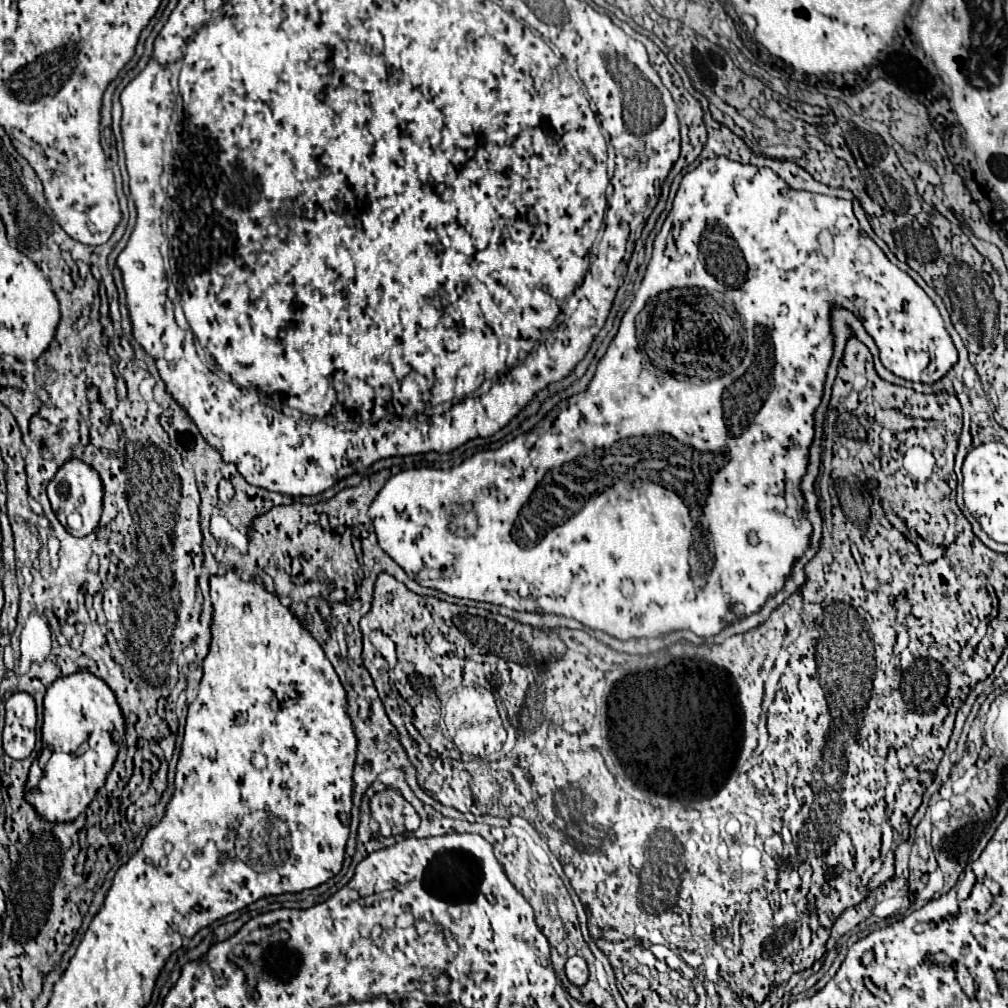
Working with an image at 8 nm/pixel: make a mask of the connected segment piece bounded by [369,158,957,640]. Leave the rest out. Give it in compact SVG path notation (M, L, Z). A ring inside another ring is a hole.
M707 158L707 160L701 160L701 164L699 164L699 166L697 166L697 168L695 168L695 170L693 170L693 172L687 172L687 174L685 174L685 176L683 176L683 180L681 180L681 186L679 186L679 192L677 192L677 196L675 196L675 200L673 200L673 208L671 208L671 212L669 212L669 216L667 216L667 220L665 220L665 224L663 224L663 228L661 228L661 232L659 232L659 236L657 236L657 238L655 238L655 248L653 248L653 256L651 256L651 262L649 262L649 266L647 266L647 272L645 272L645 278L643 278L643 284L641 284L641 288L639 288L639 292L637 292L637 294L635 294L635 300L633 300L633 304L631 304L631 306L629 306L629 310L627 310L627 312L625 312L625 316L623 316L623 318L621 318L621 326L619 326L619 332L617 332L617 336L615 336L615 338L613 338L613 342L611 342L611 344L609 344L609 348L607 348L607 352L605 352L605 356L603 356L603 358L601 358L601 360L599 360L599 364L597 364L597 372L595 372L595 376L593 376L593 380L591 380L591 382L589 382L589 386L587 386L587 390L585 390L585 392L581 392L581 394L575 394L575 396L571 396L571 398L569 398L569 400L565 400L565 402L561 402L561 404L557 404L557 406L555 406L555 408L553 408L553 410L551 410L551 412L549 412L549 414L547 414L547 418L545 418L545 420L543 420L543 422L541 422L541 424L539 424L539 428L537 428L537 440L535 440L535 444L533 444L533 446L529 446L529 448L527 448L527 444L525 444L525 442L521 442L521 438L515 438L515 440L513 440L513 442L509 442L509 444L505 444L505 446L501 446L501 448L499 448L499 450L487 450L487 452L479 452L479 454L475 454L475 456L473 456L473 458L469 458L469 460L465 460L465 462L463 462L463 464L459 464L459 466L455 466L455 468L451 468L451 470L435 470L435 468L419 468L419 470L405 470L405 472L399 472L399 474L395 474L395 476L391 476L391 478L389 478L389 480L387 480L387 482L385 482L385 486L383 486L383 488L381 488L381 490L379 490L379 494L377 494L377 498L375 498L375 500L373 500L373 504L371 504L371 508L369 508L369 516L371 516L371 522L373 522L373 528L375 528L375 534L377 534L377 540L379 540L379 546L381 546L381 548L383 548L383 550L385 550L385 552L387 552L387 554L389 554L389 556L391 556L391 558L393 558L393 560L395 560L395 562L397 562L397 564L399 564L399 566L401 566L401 568L403 568L403 570L405 570L405 572L407 572L407 576L409 576L409 578L413 578L413 580L415 580L415 582L419 582L419 584L421 584L421 586L429 586L429 588L437 588L437 590L441 590L441 592L445 592L445 594L451 594L451 596L457 596L457 598L471 598L471 600L481 600L481 602L491 602L491 604L503 604L503 606L507 606L507 608L511 608L511 610L519 610L519 612L523 612L523 610L537 610L537 612L539 612L539 608L541 608L541 612L549 612L549 614L563 614L563 616L571 616L571 618L575 618L575 620L579 620L579 622L581 622L581 624L585 624L585 626L589 626L589 628L595 628L595 630L603 630L603 632L609 632L609 634L613 634L613 636L617 636L617 638L621 638L621 640L627 640L627 638L641 638L641 636L665 636L665 634L669 634L669 632L673 632L673 630L693 630L693 632L695 632L695 634L699 634L699 636L713 636L713 634L717 634L717 632L721 632L721 630L723 630L723 628L725 628L725 626L727 626L727 624L733 624L733 622L737 622L737 620L739 620L739 618L741 618L741 616L747 616L747 614L751 614L751 612L757 612L757 610L759 610L759 606L763 606L763 604L765 604L765 600L767 600L767 598L769 598L769 596L773 596L773 594L775 594L775 592L777 592L777 590L781 590L781 588L783 588L783 582L785 582L785 578L787 578L787 576L789 576L789 574L791 574L791 566L793 566L793 562L795 562L795 560L797 560L797 558L799 558L799 556L801 556L801 554L803 554L803 552L805 552L805 550L807 550L807 546L809 546L809 536L811 536L811 524L809 524L809 522L807 522L807 518L805 518L805 516L803 516L803 510L801 510L801 512L797 512L797 526L795 526L795 520L793 520L793 518L789 518L789 516L787 516L787 512L785 512L785 510L787 510L787 500L785 500L785 480L793 480L793 484L795 484L795 486L797 486L797 484L799 484L799 478L803 478L803 474L805 474L805 470L807 470L807 450L809 450L809 446L811 446L811 442L813 442L813 412L815 412L815 408L817 408L817 406L819 406L819 402L821 402L821 396L823 396L823 382L825 382L825 372L827 372L827 366L829 366L829 360L831 360L831 356L833 356L833 336L831 336L831 320L829 320L829 310L831 310L831 304L839 304L839 306L845 306L845 308L849 308L849 310L853 310L853 312L855 312L855 316L857 316L857 318L861 318L861 320L863 320L863 324L865 324L865 328L867 328L867 332L869 332L869 334L871 334L871 336L875 336L875 342L877 342L877 346L879 346L879 352L881 352L881 354L917 354L917 382L935 382L935 380L939 380L939 378L941 378L941 376L945 376L945 374L947 374L947 370L949 370L949 368L951 368L951 366L955 366L955 362L957 362L957 350L955 350L955 346L953 346L953 342L951 342L951 336L949 336L949 334L947 334L947 330L945 330L945 326L943 326L943 318L941 318L941 314L939 314L939 310L937 310L937 306L935 306L935 304L933 304L933 300L931 300L931 298L929 298L929 296L927 296L927 294L925 294L925 290L923 290L923 288L921 288L921 286L919 286L919 284L917 284L917 282L915 282L915 280L913 280L913 278L911 278L911 276L909 276L909 274L907 274L907 272L903 272L903 270L899 270L899 268L897 268L897 266L895 266L895 264L891 264L891 262L889 262L889 258L887 258L887 256L885 256L885 254L883 254L883 250L881 250L881 248L879 248L879 246L877 246L877 244L875 244L875 242L873 242L873 240L871 240L871 236L869 236L869 234L867 234L867 232L865 232L865 230L861 230L861 226L859 226L859 222L857 222L857 218L855 218L855 214L853 214L853 202L851 202L851 200L843 200L843 198L835 198L835 196L825 196L825 194L813 194L813 192L805 192L805 190L793 190L793 188L789 188L789 186L787 186L787 182L785 182L785 180L781 180L781 178L779 178L779 176L777 176L777 174L775 174L775 172L773 172L773 170L771 170L771 168L757 168L757 166L749 166L749 164L741 164L741 162L733 162L733 160L729 160L729 158L713 158L713 160L711 160L711 158ZM671 288L705 288L705 290L707 290L707 292L721 292L721 294L723 294L723 296L725 296L725 298L729 298L729 300L731 300L731 302L733 302L733 304L735 304L735 308L737 308L737 312L739 312L739 316L741 316L741 320L743 320L743 326L745 326L745 330L747 330L747 334L749 334L749 336L747 336L747 340L745 340L745 342L747 342L747 354L745 354L745 360L743 360L743 362L741 362L741 366L739 366L739 368L737 368L737 370L735 370L735 372L731 372L731 374L727 374L727 376L723 376L723 378L717 378L717 380L711 380L711 382L705 382L705 381L703 381L703 380L701 380L701 379L698 379L698 378L689 378L689 379L688 379L688 380L677 380L677 378L675 378L675 377L674 377L674 376L671 376L671 374L667 374L667 372L663 372L663 370L659 370L659 368L655 368L655 366L653 366L653 364L651 364L651 362L649 362L649 360L645 360L645 356L643 356L643 354L641 354L641 350L639 350L639 342L637 342L637 336L635 336L635 330L633 330L633 322L635 322L635 318L637 318L637 314L639 314L639 312L641 312L641 310L643 310L643 306L645 306L645 302L647 302L647 300L649 300L649 298L651 298L651 296L655 296L655 294L659 294L659 292L663 292L663 290L671 290ZM741 384L755 384L755 386L757 386L757 416L753 416L753 414L733 414L733 402L727 402L727 396L725 396L725 390L727 390L727 392L733 392L733 394L735 394L735 392L737 392L737 400L743 400L743 402L749 402L749 396L747 396L747 390L745 390L745 392L743 392L743 390L741 390ZM725 418L727 418L727 420L733 420L733 424L729 424L729 426L731 426L731 430L735 430L735 432L739 432L739 430L741 430L741 428L743 428L743 426L745 426L745 428L743 428L743 430L741 430L741 432L739 432L739 434L733 434L733 432L731 432L731 430L729 430L729 426L727 426L727 422L725 422ZM679 440L681 440L681 442L685 442L685 444L689 444L689 446L693 446L693 448L695 448L695 450L699 450L699 452L723 452L723 454L725 454L725 458L727 458L727 460L725 460L725 464L723 464L723 466L721 466L721 468L719 468L719 470L717 470L717 472L715 472L715 474L713 474L713 478L711 478L711 482L709 482L709 500L705 500L705 504L699 504L699 508L700 508L700 515L693 515L693 514L691 514L691 509L690 509L690 507L689 507L689 506L688 506L688 505L687 505L687 504L685 504L685 502L683 502L683 500L681 500L681 498L679 498L679 494L675 494L675 492L681 492L681 496L683 496L683 494L685 494L685 496L695 496L695 492L697 492L697 490L699 490L699 488L703 488L703 484L699 484L699 482L701 482L701 480L699 480L699 474L703 474L703 472L701 472L701 462L695 462L695 460L699 460L699 458L701 458L701 456L699 456L699 452L693 452L693 448L689 448L689 446L685 446L685 444L681 444L681 442L679 442ZM577 458L579 458L579 478L577 478L577 474L575 474L575 472L573 472L573 462L575 462L575 460L577 460ZM751 530L757 530L757 534L759 534L759 544L757 544L757 546L751 546L751 544L749 544L749 542L747 542L747 532L751 532ZM699 538L705 538L705 540L707 540L707 550L709 550L709 554L711 554L711 568L709 568L709 570L703 570L703 574L701 574L701 572L699 572L699 564L695 564L695 562L697 562L697 558L699 558L699 554L701 554L701 552L697 552L697 550L693 550L693 554L691 554L691 552L689 552L689 550L687 550L687 544L693 544L693 546L697 546L697 544L699 544L699 542L701 542L701 540L699 540Z

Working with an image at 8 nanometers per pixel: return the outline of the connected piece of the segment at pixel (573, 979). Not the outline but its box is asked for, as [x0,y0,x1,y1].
[565,956,589,986]

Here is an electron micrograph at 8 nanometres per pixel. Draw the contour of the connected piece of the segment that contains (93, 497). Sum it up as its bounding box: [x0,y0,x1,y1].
[47,460,103,536]

